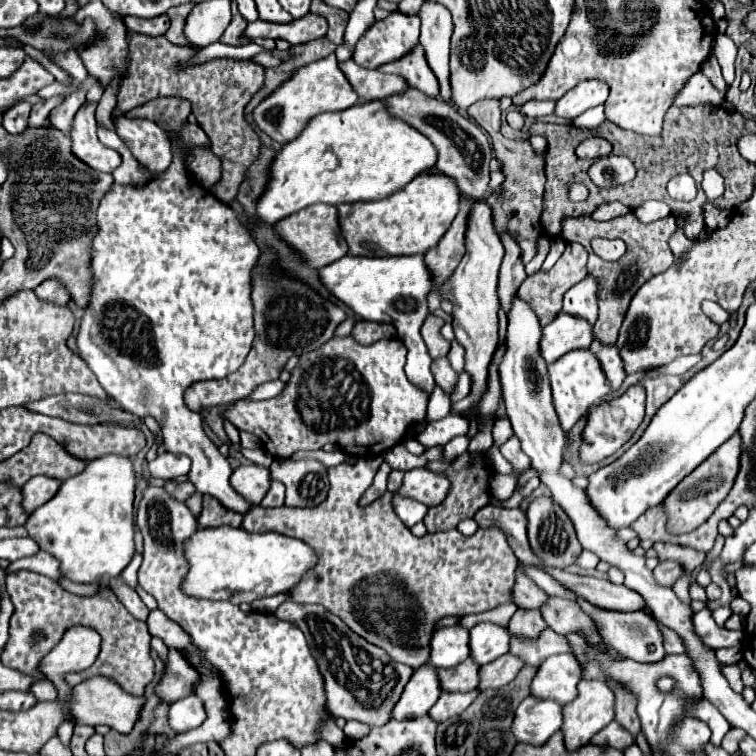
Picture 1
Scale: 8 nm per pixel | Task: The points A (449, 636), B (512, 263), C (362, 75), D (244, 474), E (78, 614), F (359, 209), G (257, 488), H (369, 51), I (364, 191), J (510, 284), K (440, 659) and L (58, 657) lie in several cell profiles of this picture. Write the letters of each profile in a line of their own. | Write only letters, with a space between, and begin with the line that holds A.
A K
B J
C
D G
E
F
H
I
L

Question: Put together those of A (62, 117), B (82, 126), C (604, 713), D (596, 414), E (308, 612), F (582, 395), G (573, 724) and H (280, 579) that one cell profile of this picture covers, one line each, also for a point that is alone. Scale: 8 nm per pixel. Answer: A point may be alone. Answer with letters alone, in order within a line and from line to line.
A
B
C G
D
E
F
H

